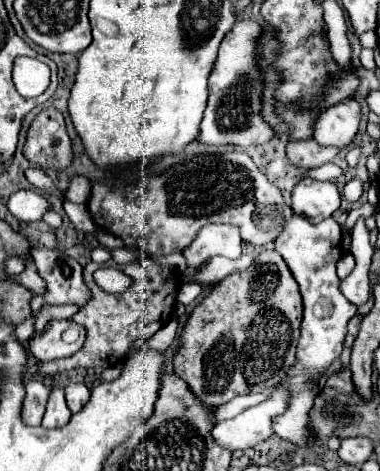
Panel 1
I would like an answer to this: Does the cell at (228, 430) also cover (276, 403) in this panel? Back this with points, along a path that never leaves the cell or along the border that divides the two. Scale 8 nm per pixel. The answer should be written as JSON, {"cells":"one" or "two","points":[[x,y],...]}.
{"cells":"one","points":[[252,423]]}

